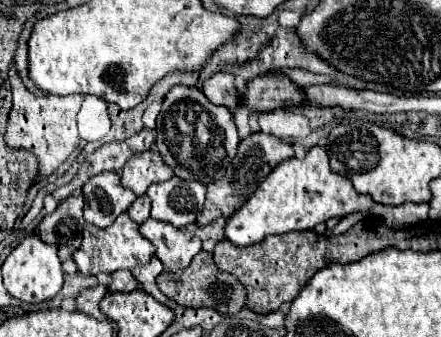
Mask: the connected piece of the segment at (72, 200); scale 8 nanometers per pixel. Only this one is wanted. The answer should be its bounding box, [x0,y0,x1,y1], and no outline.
[39,195,83,261]

